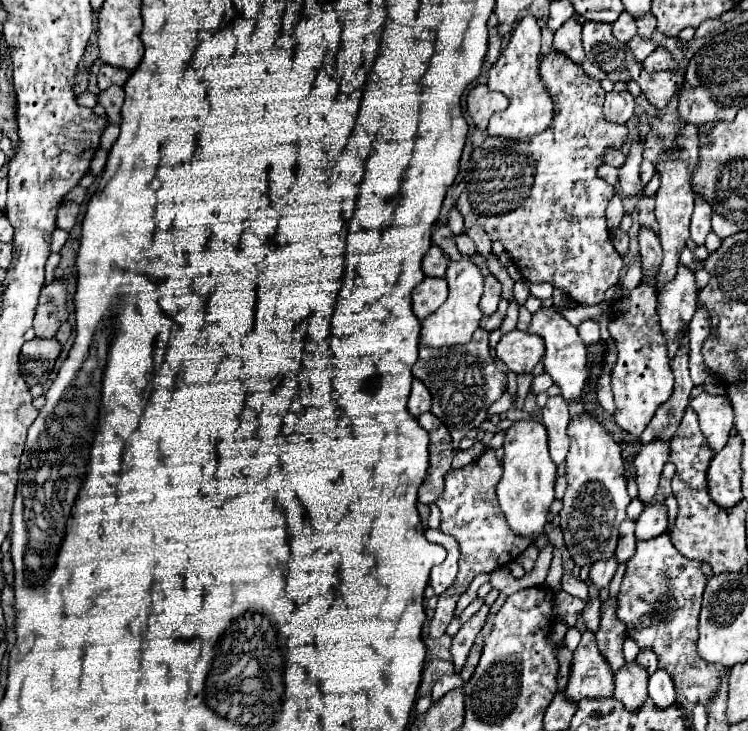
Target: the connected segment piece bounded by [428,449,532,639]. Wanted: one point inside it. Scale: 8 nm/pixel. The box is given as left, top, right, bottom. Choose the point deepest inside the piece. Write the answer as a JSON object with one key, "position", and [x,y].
{"position":[470,513]}

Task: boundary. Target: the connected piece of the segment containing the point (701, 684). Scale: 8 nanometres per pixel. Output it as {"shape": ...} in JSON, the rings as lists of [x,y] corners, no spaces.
{"shape":[[[664,533],[656,539],[638,541],[636,553],[626,565],[626,575],[618,593],[618,619],[626,623],[628,637],[640,647],[654,649],[658,667],[666,669],[674,679],[676,703],[686,715],[692,713],[696,703],[708,707],[726,667],[704,661],[696,651],[698,613],[702,591],[708,581],[700,569],[700,561],[686,559],[672,545],[668,533]]]}

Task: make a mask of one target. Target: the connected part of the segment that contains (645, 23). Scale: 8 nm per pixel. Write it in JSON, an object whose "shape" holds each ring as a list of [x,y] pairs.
{"shape":[[[648,11],[646,15],[636,19],[636,25],[638,25],[638,35],[640,37],[650,37],[656,31],[656,17]]]}

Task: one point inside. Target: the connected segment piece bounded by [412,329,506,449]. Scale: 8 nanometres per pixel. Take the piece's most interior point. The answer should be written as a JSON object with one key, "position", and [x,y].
{"position":[464,382]}

